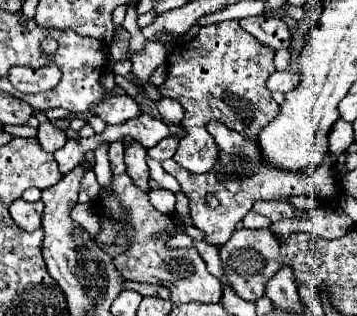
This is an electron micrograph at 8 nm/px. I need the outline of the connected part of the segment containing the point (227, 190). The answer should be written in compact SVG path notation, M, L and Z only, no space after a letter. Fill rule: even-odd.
M208 123L206 129L214 137L216 145L220 145L220 161L216 163L216 167L210 173L204 173L204 175L188 173L180 165L176 165L172 159L166 159L162 163L162 169L180 183L180 189L190 199L192 223L196 229L200 229L204 233L206 243L210 243L214 247L222 247L232 237L238 223L246 217L246 213L252 209L254 201L258 201L258 199L278 201L278 199L294 197L294 195L314 195L318 199L318 203L322 203L322 205L328 205L332 201L338 203L340 181L336 181L336 177L332 179L330 155L324 159L324 165L318 167L316 171L308 171L308 173L280 171L280 169L274 169L274 167L262 163L256 141L242 139L236 131L228 129L224 123ZM208 193L214 193L220 199L220 205L216 209L208 209L204 205Z

